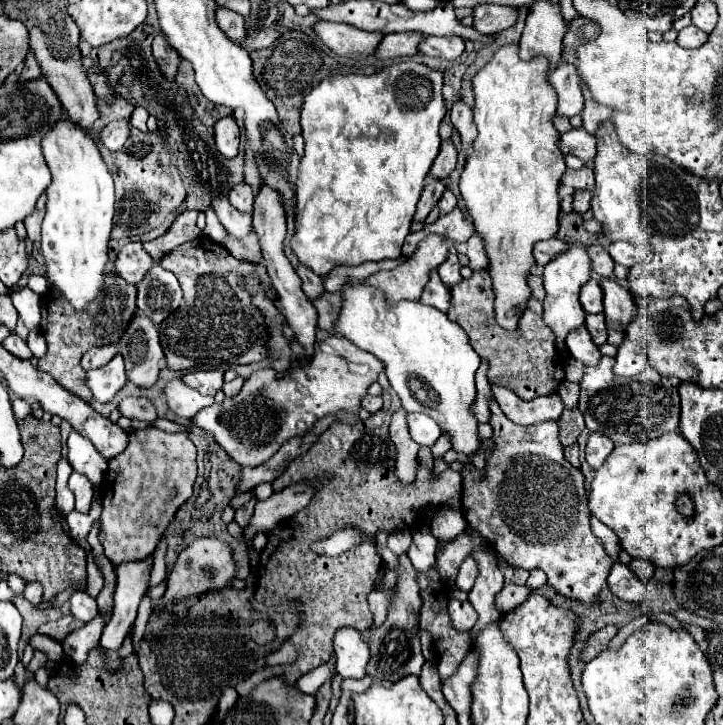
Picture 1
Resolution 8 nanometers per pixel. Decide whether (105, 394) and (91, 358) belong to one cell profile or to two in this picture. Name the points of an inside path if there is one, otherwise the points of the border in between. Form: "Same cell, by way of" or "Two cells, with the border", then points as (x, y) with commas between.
Two cells, with the border (86, 372), (94, 368), (100, 368), (100, 366), (105, 366), (118, 354)

